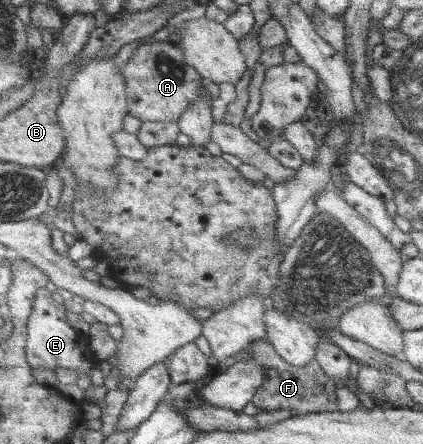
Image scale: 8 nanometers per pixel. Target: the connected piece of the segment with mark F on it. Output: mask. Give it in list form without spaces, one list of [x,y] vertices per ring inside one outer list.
[[[266,339],[252,342],[247,350],[247,359],[258,362],[267,371],[264,372],[264,383],[257,389],[252,403],[264,411],[291,409],[293,416],[299,416],[314,412],[335,412],[339,411],[335,394],[336,384],[331,377],[320,367],[320,364],[313,359],[305,366],[293,366],[289,364],[273,348],[273,345]]]

